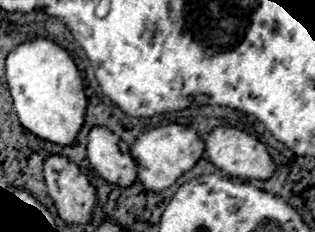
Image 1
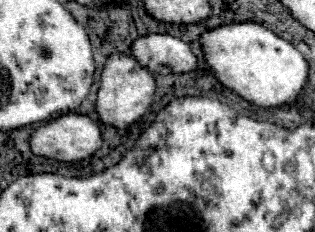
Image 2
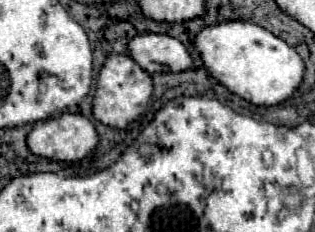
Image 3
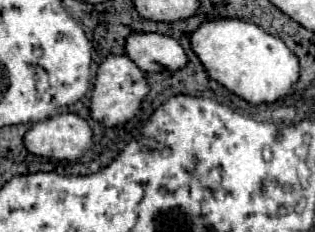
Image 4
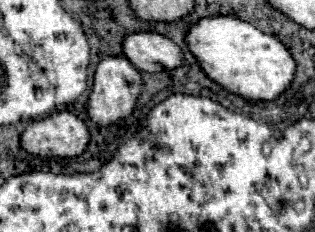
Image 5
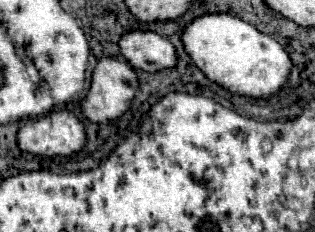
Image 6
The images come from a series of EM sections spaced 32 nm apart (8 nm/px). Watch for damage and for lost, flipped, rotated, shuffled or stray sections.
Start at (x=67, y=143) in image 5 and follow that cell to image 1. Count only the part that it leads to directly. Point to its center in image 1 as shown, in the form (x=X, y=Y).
(x=239, y=154)

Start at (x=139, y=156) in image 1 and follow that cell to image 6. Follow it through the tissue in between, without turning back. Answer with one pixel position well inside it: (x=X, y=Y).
(x=114, y=85)

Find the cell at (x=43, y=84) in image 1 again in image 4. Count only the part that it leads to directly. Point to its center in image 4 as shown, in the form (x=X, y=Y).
(x=252, y=63)

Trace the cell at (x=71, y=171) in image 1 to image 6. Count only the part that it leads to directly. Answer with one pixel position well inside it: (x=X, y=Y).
(x=153, y=0)

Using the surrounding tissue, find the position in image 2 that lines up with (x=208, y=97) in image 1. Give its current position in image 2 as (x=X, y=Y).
(x=131, y=163)

